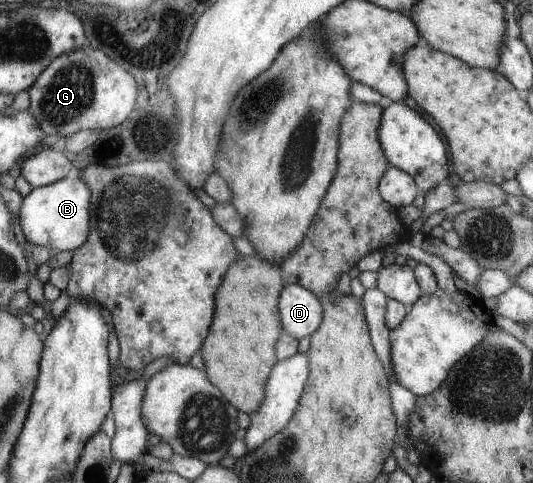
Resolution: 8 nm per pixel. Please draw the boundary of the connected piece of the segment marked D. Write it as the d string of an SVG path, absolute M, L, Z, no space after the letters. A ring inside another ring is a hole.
M296 283L283 285L277 308L282 334L297 341L309 337L322 322L323 308L318 296Z

